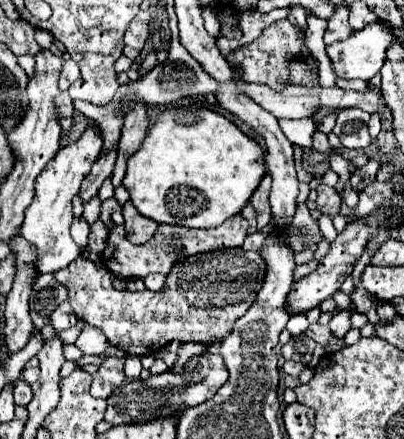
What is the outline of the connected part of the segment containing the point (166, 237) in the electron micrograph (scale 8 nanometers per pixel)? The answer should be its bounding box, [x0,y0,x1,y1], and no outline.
[103,215,249,279]

